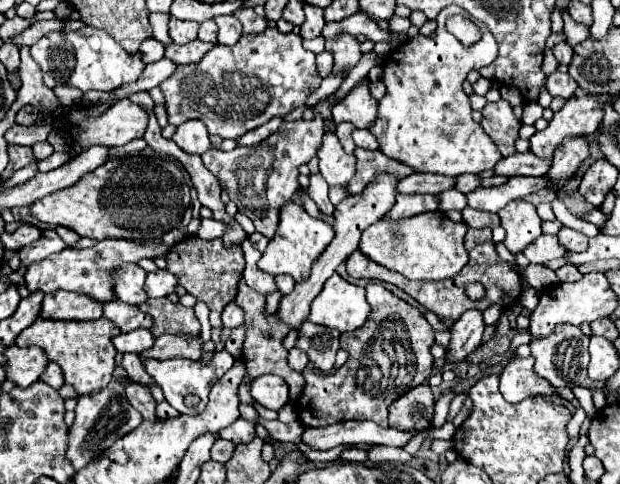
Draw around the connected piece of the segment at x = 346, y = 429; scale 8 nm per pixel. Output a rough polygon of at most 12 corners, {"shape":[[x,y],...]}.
{"shape":[[368,420],[304,428],[300,442],[314,450],[340,444],[402,448],[414,432]]}

